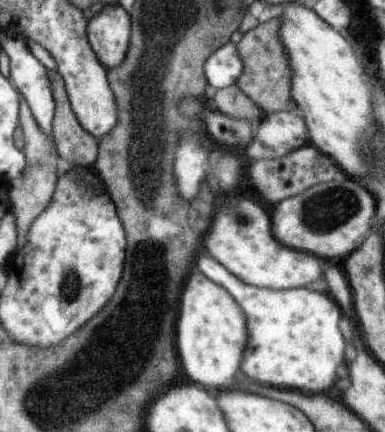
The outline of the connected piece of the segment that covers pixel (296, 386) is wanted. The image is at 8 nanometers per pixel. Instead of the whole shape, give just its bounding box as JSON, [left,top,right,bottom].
[194,251,345,394]

